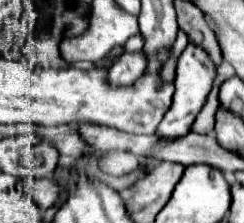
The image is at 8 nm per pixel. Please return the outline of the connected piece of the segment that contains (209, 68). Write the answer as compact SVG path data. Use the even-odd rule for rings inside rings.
M193 42L187 44L187 48L181 52L177 60L177 76L175 76L175 94L173 94L173 104L165 118L161 120L157 128L157 136L185 136L191 132L191 126L201 112L201 108L207 102L207 96L213 88L213 80L217 76L217 66L211 60L209 52L203 46L197 46Z

